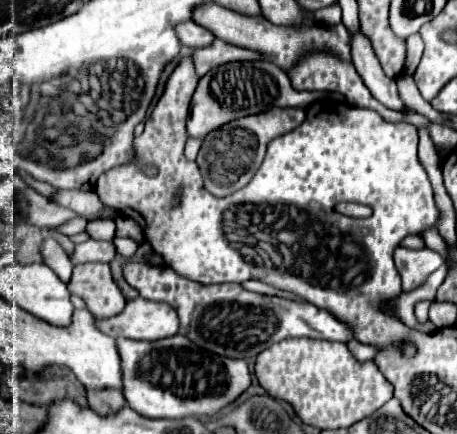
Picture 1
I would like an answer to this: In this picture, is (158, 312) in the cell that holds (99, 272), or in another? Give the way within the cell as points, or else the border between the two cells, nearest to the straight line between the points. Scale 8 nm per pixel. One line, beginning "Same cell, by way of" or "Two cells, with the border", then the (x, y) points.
Two cells, with the border (97, 320), (111, 319), (112, 317), (116, 317), (116, 315), (119, 315), (126, 308), (127, 300)

